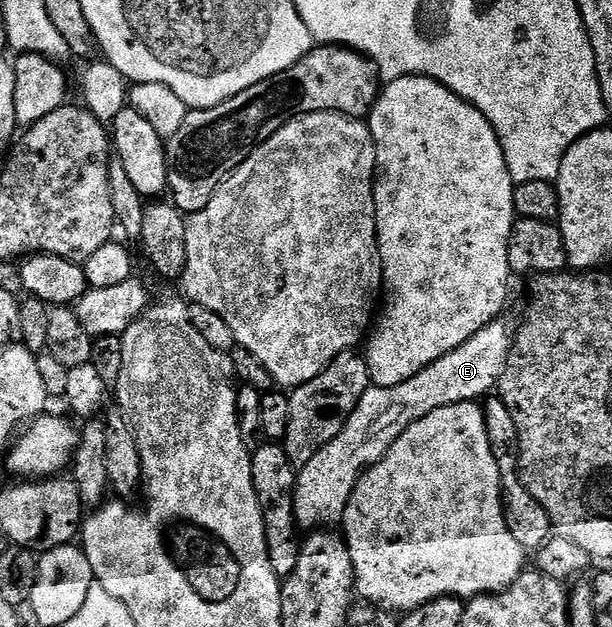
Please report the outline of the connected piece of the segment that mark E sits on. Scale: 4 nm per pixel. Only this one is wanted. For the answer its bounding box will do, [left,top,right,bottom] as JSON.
[294,319,513,531]

